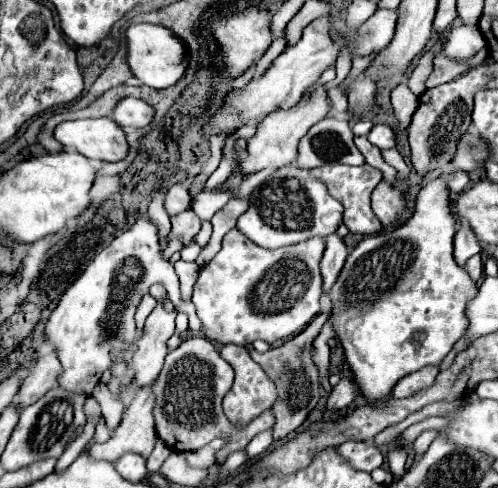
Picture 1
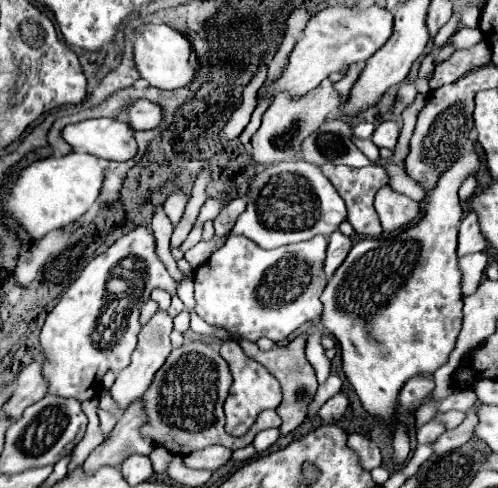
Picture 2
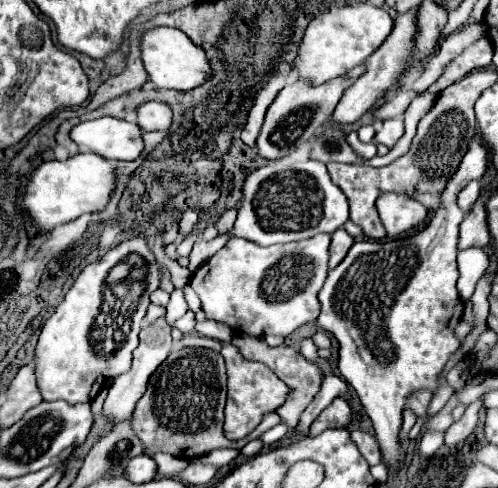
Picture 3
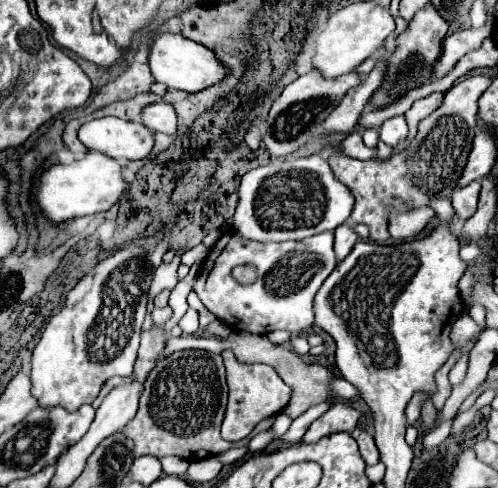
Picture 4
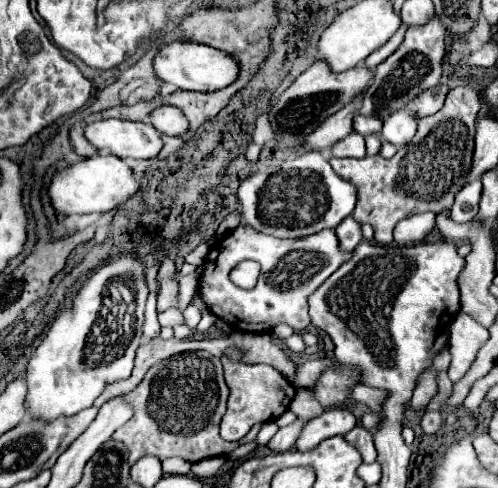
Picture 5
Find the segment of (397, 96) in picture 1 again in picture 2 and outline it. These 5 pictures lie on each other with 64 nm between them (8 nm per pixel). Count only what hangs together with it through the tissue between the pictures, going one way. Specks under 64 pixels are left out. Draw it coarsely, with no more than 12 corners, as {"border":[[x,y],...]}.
{"border":[[410,82],[402,84],[398,98],[412,104],[418,90]]}

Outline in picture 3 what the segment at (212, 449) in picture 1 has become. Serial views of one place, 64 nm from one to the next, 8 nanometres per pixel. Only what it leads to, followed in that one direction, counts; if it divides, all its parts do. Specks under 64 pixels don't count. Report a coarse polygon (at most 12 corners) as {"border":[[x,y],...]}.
{"border":[[214,450],[196,460],[226,466],[240,450]]}

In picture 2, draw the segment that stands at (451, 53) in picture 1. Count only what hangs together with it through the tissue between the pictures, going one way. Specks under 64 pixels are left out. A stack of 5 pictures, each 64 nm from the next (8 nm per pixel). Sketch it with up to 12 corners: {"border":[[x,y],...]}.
{"border":[[460,28],[450,40],[458,50],[482,40],[482,32]]}

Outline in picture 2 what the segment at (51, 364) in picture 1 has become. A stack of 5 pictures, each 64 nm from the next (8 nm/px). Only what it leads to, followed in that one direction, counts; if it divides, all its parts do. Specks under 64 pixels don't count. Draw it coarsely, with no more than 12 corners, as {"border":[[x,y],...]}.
{"border":[[42,360],[20,370],[2,416],[16,422],[46,396]]}

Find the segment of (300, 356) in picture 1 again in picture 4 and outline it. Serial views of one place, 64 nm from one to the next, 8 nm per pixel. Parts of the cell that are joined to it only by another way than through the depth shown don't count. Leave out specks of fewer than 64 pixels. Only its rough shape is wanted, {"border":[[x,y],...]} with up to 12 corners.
{"border":[[168,336],[162,356],[184,349],[272,366],[292,388],[282,410],[298,418],[328,398],[332,372],[306,364],[268,336],[218,337]]}

